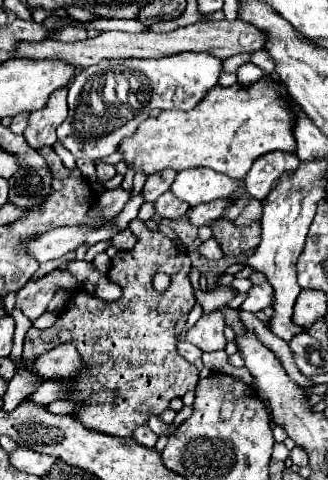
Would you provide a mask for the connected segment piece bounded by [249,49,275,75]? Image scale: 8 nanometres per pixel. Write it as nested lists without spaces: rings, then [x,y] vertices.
[[[261,49],[261,51],[255,51],[255,53],[251,53],[251,59],[249,59],[253,65],[257,65],[257,67],[261,67],[267,75],[271,75],[273,71],[275,71],[275,61],[271,59],[271,55],[265,51],[265,49]]]

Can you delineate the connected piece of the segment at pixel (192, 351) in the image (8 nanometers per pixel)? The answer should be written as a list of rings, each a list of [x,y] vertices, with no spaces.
[[[179,341],[179,343],[177,343],[177,349],[179,349],[179,353],[181,353],[189,363],[193,363],[195,359],[201,357],[201,349],[197,349],[195,345],[191,345],[191,343],[187,343],[187,341],[185,341],[185,343]]]

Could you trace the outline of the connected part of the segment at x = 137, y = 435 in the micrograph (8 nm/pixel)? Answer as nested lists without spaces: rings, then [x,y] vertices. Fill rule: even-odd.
[[[143,425],[143,427],[139,427],[139,429],[135,429],[135,433],[133,433],[133,439],[139,443],[139,445],[143,445],[143,447],[153,447],[155,443],[157,443],[157,435],[147,427],[147,425]]]

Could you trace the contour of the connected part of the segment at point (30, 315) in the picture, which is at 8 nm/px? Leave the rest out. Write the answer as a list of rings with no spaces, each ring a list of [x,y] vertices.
[[[53,271],[37,281],[29,281],[23,289],[19,289],[15,307],[21,309],[30,321],[34,321],[45,313],[47,303],[53,299],[55,291],[73,289],[75,283],[77,281],[69,271]]]

